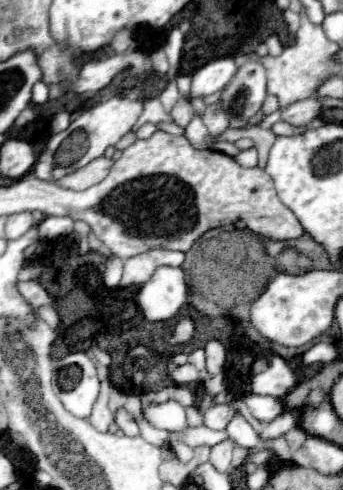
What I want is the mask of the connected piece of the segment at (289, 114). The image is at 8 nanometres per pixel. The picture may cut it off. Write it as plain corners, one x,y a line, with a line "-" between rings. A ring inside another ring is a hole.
312,97
312,99
296,101
290,107
282,109
282,121
300,127
300,125
308,125
310,121
314,121
322,111
324,107
316,101
316,97

